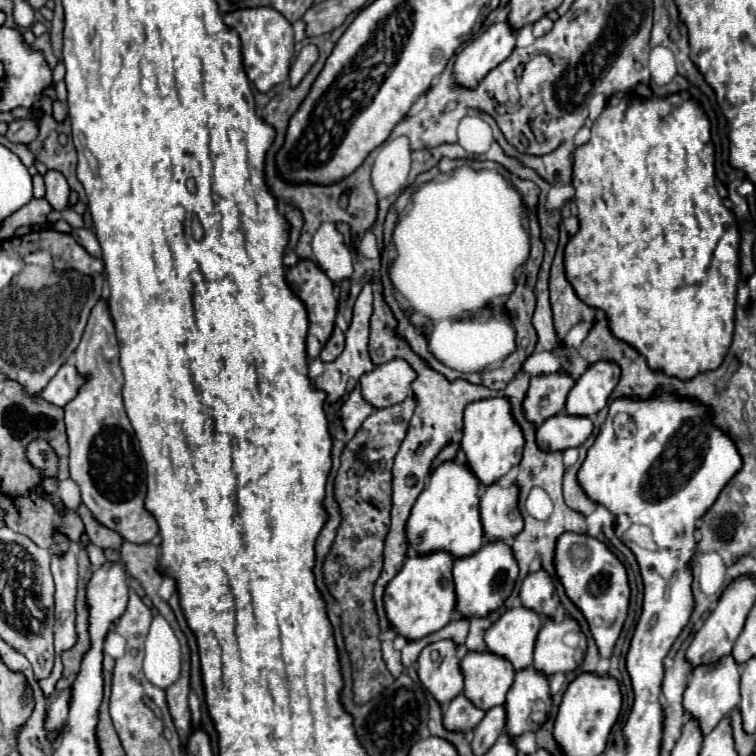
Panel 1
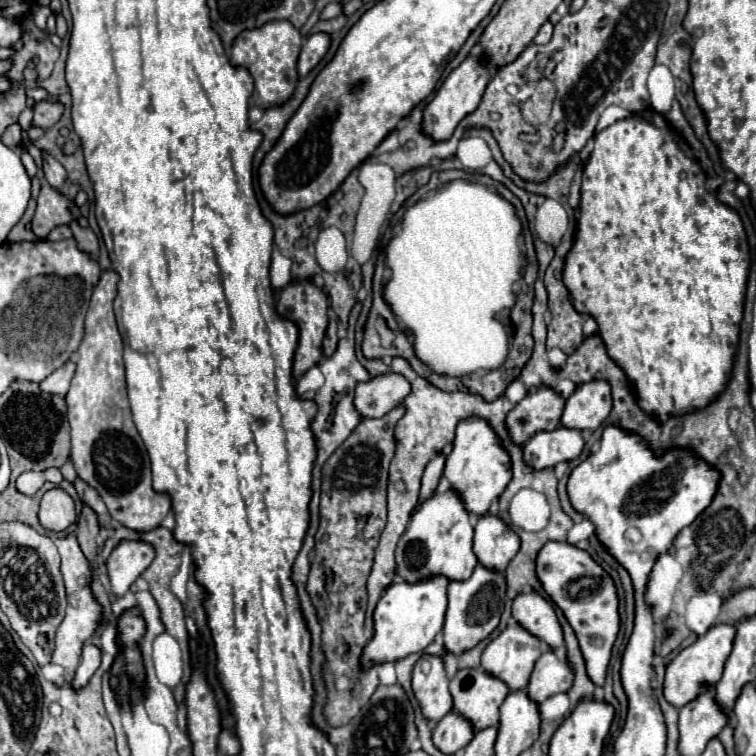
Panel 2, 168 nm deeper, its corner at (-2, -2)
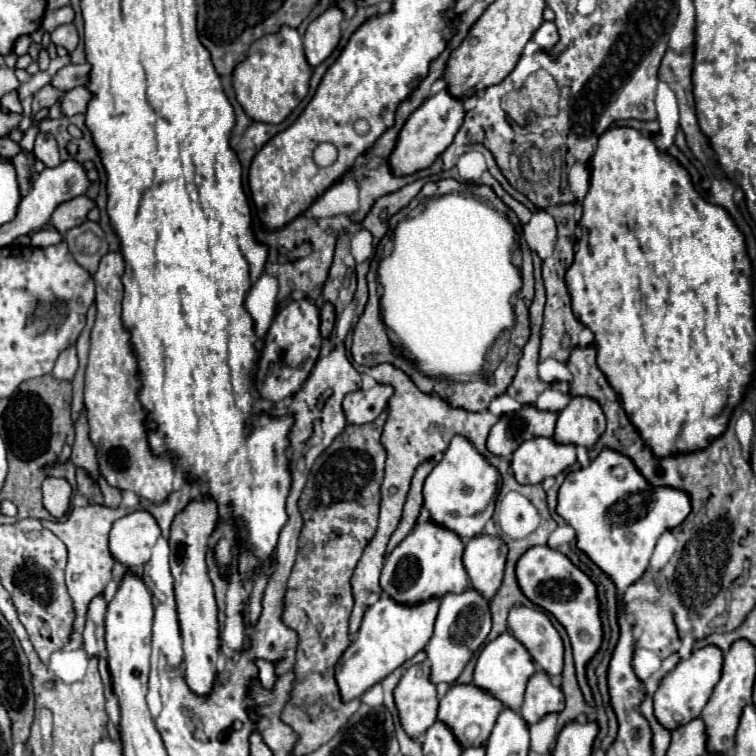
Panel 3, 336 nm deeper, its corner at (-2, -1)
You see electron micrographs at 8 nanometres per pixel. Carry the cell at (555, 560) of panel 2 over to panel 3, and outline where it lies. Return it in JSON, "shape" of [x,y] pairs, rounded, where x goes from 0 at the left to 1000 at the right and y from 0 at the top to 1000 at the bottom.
{"shape":[[[706,722],[701,725],[701,730],[696,730],[696,735],[690,735],[690,741],[685,741],[685,772],[690,772],[690,783],[696,783],[696,788],[706,799],[733,812],[735,820],[749,831],[757,849],[766,907],[775,930],[786,934],[783,913],[775,897],[775,881],[788,868],[799,847],[796,817],[794,817],[794,791],[791,791],[788,772],[780,767],[780,762],[775,762],[767,751],[762,751],[749,733],[728,722]]]}

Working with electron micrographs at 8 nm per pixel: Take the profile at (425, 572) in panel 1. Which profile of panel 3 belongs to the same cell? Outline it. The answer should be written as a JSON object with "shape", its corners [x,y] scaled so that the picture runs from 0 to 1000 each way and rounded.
{"shape":[[[505,788],[497,799],[492,799],[481,812],[474,844],[460,854],[447,876],[444,899],[452,915],[452,926],[474,923],[492,905],[508,899],[519,886],[561,860],[571,841],[579,804],[582,791],[569,791],[553,799],[529,799],[516,788]]]}

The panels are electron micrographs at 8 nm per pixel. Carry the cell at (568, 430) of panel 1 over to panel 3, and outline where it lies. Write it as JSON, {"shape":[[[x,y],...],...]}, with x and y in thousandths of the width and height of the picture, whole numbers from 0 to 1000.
{"shape":[[[704,579],[690,585],[677,601],[675,619],[688,640],[712,640],[720,632],[738,630],[759,611],[759,587],[738,587],[733,579]]]}

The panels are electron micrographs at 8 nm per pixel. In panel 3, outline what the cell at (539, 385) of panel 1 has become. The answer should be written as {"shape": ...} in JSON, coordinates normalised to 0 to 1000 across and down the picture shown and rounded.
{"shape":[[[701,534],[690,537],[683,548],[667,548],[648,569],[646,595],[651,601],[675,606],[690,585],[712,577],[728,579],[733,574],[735,553],[738,545],[712,542]]]}

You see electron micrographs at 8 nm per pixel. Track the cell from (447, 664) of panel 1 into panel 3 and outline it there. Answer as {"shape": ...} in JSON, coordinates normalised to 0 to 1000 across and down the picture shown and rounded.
{"shape":[[[566,873],[540,884],[521,913],[521,923],[534,966],[542,974],[556,976],[577,955],[579,944],[579,918],[569,899]]]}

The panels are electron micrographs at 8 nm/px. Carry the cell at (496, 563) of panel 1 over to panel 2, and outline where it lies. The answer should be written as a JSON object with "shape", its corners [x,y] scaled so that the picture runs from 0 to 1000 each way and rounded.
{"shape":[[[632,747],[622,766],[593,774],[593,806],[585,832],[585,851],[590,864],[608,866],[624,856],[630,856],[638,845],[643,845],[661,824],[661,811],[667,806],[669,792],[669,766],[667,758],[648,755]]]}

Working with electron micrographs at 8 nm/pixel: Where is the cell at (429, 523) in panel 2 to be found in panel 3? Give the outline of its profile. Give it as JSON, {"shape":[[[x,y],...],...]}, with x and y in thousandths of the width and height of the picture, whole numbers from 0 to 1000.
{"shape":[[[571,688],[553,690],[548,701],[519,728],[519,733],[513,733],[503,762],[505,783],[521,788],[521,794],[532,799],[548,799],[548,794],[563,794],[563,788],[611,783],[611,778],[619,778],[622,772],[619,757],[611,746],[611,733],[614,717],[603,704]]]}

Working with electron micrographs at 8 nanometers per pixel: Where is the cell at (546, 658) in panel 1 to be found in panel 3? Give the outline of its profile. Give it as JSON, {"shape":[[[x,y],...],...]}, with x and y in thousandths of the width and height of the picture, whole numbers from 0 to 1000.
{"shape":[[[712,886],[696,907],[696,923],[688,937],[698,958],[714,952],[720,944],[741,942],[746,937],[746,915],[738,910],[720,886]]]}

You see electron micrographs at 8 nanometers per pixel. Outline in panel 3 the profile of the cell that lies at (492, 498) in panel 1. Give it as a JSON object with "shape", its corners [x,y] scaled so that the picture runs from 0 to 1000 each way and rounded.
{"shape":[[[632,706],[616,714],[614,746],[622,762],[622,770],[640,788],[653,788],[664,772],[667,749],[672,738],[672,722],[661,709]]]}

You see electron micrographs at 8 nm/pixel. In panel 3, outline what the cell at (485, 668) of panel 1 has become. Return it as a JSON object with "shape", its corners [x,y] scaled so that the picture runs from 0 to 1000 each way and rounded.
{"shape":[[[601,905],[590,915],[590,921],[582,926],[579,952],[585,952],[587,958],[595,960],[595,966],[603,971],[611,989],[638,987],[646,979],[664,937],[667,937],[667,931],[659,923],[653,923],[648,915],[632,910],[630,905]]]}

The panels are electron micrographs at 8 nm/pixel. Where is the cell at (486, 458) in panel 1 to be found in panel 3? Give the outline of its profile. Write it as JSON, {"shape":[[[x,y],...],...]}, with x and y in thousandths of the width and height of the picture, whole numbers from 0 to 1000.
{"shape":[[[601,577],[587,608],[574,616],[561,638],[561,672],[577,693],[603,704],[608,712],[624,712],[640,701],[640,693],[653,680],[661,624],[627,593],[614,577]]]}

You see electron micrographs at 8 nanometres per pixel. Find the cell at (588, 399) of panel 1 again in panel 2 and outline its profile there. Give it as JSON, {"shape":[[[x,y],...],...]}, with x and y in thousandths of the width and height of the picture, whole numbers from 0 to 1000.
{"shape":[[[780,504],[767,509],[751,528],[741,560],[749,567],[788,570],[810,541],[807,509],[802,504]]]}

